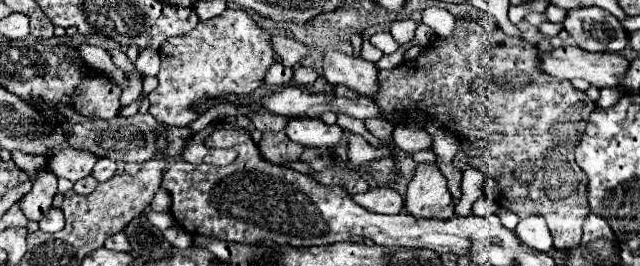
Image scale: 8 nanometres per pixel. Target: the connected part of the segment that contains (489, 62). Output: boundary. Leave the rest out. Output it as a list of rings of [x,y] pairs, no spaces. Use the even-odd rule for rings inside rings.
[[[473,20],[473,22],[457,22],[453,38],[435,38],[435,40],[423,50],[423,54],[421,54],[419,58],[409,60],[409,62],[403,62],[403,64],[397,66],[395,70],[381,70],[381,72],[379,72],[379,84],[381,84],[379,92],[377,92],[375,96],[371,96],[371,98],[381,106],[381,110],[397,114],[397,118],[393,118],[393,122],[401,122],[401,124],[403,124],[403,122],[409,118],[409,116],[407,116],[409,106],[413,106],[413,108],[417,108],[417,110],[423,110],[425,116],[431,116],[433,120],[437,120],[443,128],[447,128],[447,130],[453,132],[455,136],[461,138],[461,134],[463,134],[463,136],[469,136],[469,138],[477,138],[477,146],[481,148],[481,154],[479,154],[479,150],[473,150],[473,152],[469,154],[469,158],[467,158],[463,152],[457,152],[455,164],[457,164],[461,170],[465,170],[467,164],[473,164],[473,166],[477,166],[477,168],[483,172],[483,176],[485,176],[485,186],[483,186],[483,190],[485,190],[485,196],[487,196],[493,204],[499,204],[501,208],[515,212],[519,218],[525,218],[525,216],[529,216],[529,214],[541,214],[541,216],[547,220],[547,226],[549,226],[549,230],[551,230],[553,244],[555,244],[557,250],[571,250],[571,248],[577,248],[577,246],[581,244],[581,234],[583,234],[581,228],[583,228],[583,222],[585,222],[587,214],[591,212],[591,210],[589,210],[589,202],[587,202],[587,194],[585,194],[585,190],[587,190],[587,178],[577,178],[577,174],[563,178],[563,172],[569,170],[569,168],[563,168],[563,164],[571,166],[569,160],[563,158],[563,146],[577,146],[577,144],[579,144],[579,138],[583,136],[583,130],[585,130],[585,124],[587,124],[587,118],[589,118],[589,114],[595,110],[595,102],[593,102],[585,92],[573,88],[573,84],[571,84],[569,80],[559,80],[559,78],[553,78],[553,76],[545,74],[545,72],[541,70],[541,62],[539,62],[535,44],[529,44],[529,42],[525,42],[525,40],[521,40],[521,38],[511,38],[511,36],[503,34],[499,28],[497,28],[497,30],[481,30],[481,24],[475,22],[475,20]]]

